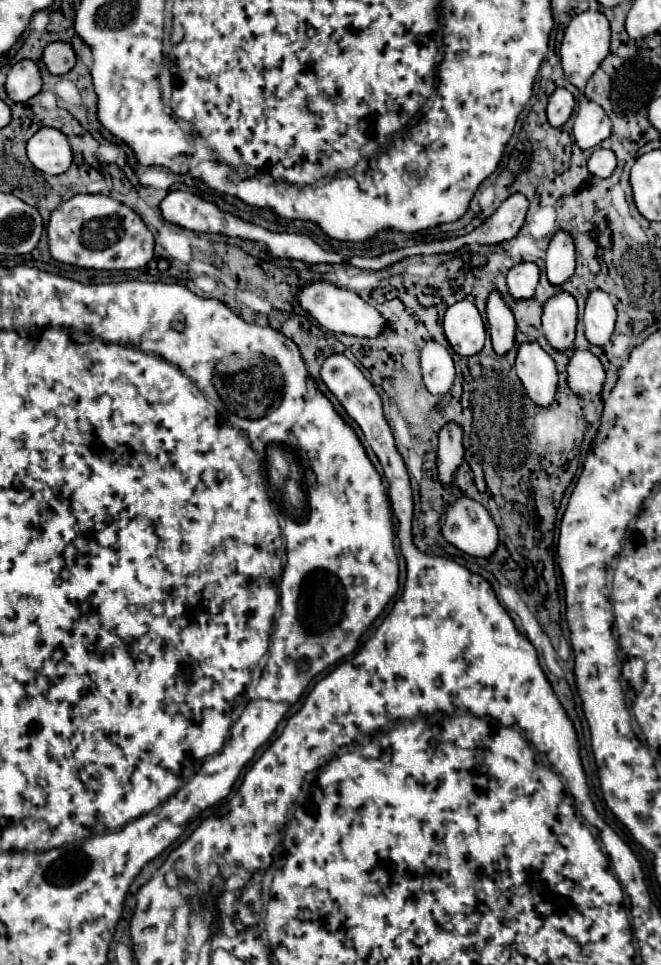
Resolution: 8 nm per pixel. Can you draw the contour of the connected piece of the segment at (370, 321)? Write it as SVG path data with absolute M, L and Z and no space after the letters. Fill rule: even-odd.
M310 283L300 287L298 291L298 303L328 331L332 333L344 333L344 335L354 335L354 337L368 337L376 339L388 329L388 321L382 317L382 313L366 303L362 297L348 289L334 287L330 283Z

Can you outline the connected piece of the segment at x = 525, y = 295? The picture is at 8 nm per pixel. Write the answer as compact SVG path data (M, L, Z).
M518 263L506 275L508 291L516 301L532 299L538 287L538 265L536 263Z

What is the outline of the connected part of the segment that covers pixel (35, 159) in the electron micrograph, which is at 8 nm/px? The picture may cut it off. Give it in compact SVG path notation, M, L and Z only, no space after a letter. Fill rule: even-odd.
M52 127L36 131L28 141L28 159L46 175L62 175L72 165L72 151L66 135Z

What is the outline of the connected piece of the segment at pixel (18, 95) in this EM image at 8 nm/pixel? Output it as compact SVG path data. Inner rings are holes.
M22 59L18 61L6 77L6 95L16 101L16 103L24 103L30 97L34 97L40 87L42 87L42 79L40 79L40 71L38 67L30 61L30 59Z

